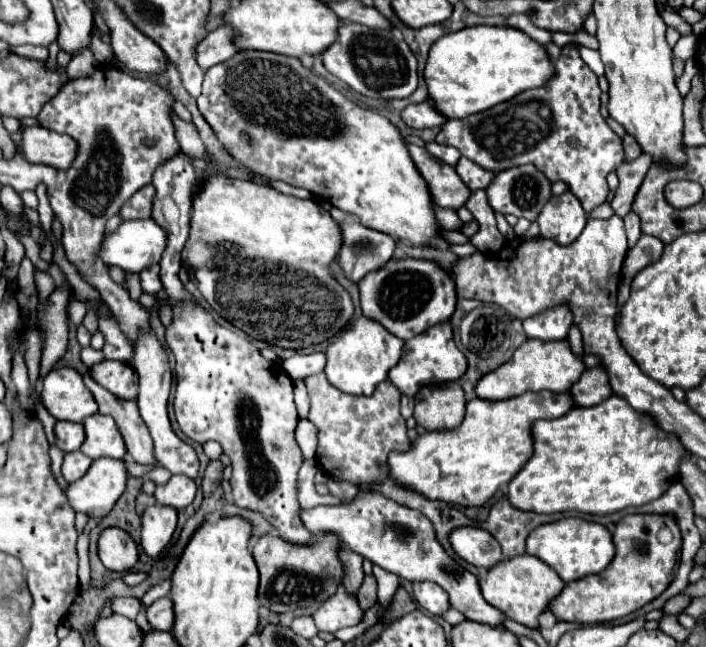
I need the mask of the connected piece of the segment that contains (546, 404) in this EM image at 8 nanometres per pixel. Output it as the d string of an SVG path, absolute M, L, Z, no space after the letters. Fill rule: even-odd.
M537 391L537 393L523 393L511 399L503 401L489 401L473 397L467 401L467 413L459 427L451 431L427 431L425 435L419 435L413 447L405 453L391 453L389 455L389 469L391 477L405 487L413 487L419 493L423 493L429 499L441 499L445 503L453 505L483 505L487 503L493 493L499 489L499 485L509 483L521 467L527 463L527 459L533 455L533 435L531 427L539 419L555 419L575 409L573 399L569 393L553 393L553 391Z

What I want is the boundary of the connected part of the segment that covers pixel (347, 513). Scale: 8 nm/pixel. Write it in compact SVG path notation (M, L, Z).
M363 491L353 503L341 503L341 505L321 505L303 511L301 509L301 521L305 527L317 535L317 533L335 533L341 537L341 541L359 553L361 557L373 561L375 565L407 579L407 581L433 581L441 585L447 595L451 607L461 611L467 619L487 625L503 625L507 619L503 611L489 605L481 591L477 577L463 569L453 557L449 557L443 547L437 543L433 535L433 527L425 515L419 511L413 511L409 507L403 507L387 497L383 497L377 491Z

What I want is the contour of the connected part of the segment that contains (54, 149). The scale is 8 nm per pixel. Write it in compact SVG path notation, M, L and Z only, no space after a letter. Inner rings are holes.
M23 127L23 153L31 163L67 171L77 159L77 141L45 127Z

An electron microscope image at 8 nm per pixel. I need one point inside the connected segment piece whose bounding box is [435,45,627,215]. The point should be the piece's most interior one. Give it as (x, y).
(568, 140)

